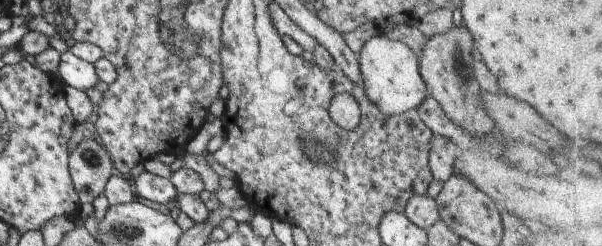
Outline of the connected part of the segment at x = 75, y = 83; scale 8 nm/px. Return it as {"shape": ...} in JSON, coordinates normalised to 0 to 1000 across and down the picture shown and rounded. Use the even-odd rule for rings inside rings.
{"shape":[[[115,207],[101,215],[93,297],[111,350],[140,374],[154,362],[164,325],[153,256],[125,232]]]}

